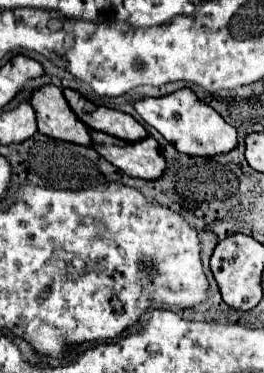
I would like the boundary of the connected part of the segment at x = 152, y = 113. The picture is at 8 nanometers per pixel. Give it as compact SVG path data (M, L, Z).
M180 88L172 94L160 96L160 98L142 98L134 104L134 110L142 116L142 120L146 124L156 128L170 144L176 146L176 150L180 150L184 154L214 156L214 154L226 154L232 148L236 148L234 126L230 126L208 104L200 102L190 88Z

